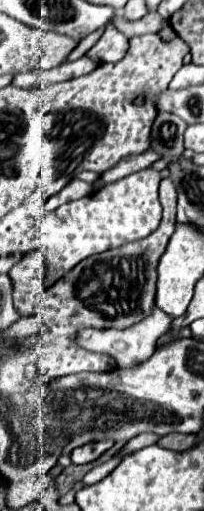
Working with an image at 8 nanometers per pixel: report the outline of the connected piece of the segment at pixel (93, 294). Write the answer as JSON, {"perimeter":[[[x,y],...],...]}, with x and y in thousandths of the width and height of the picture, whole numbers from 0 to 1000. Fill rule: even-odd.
{"perimeter":[[[794,350],[779,364],[779,393],[794,401],[794,431],[779,444],[711,468],[623,476],[574,487],[534,487],[515,495],[426,503],[387,519],[368,519],[328,538],[309,538],[279,554],[260,554],[221,569],[221,585],[191,585],[181,616],[201,632],[230,640],[211,652],[211,679],[191,687],[191,722],[181,722],[181,753],[230,753],[250,742],[387,730],[387,726],[515,726],[564,714],[534,695],[446,691],[368,675],[358,656],[397,640],[564,640],[613,644],[662,636],[681,624],[735,614],[765,581],[770,521],[804,495],[828,464],[858,452],[858,401],[868,374],[838,350]]]}

